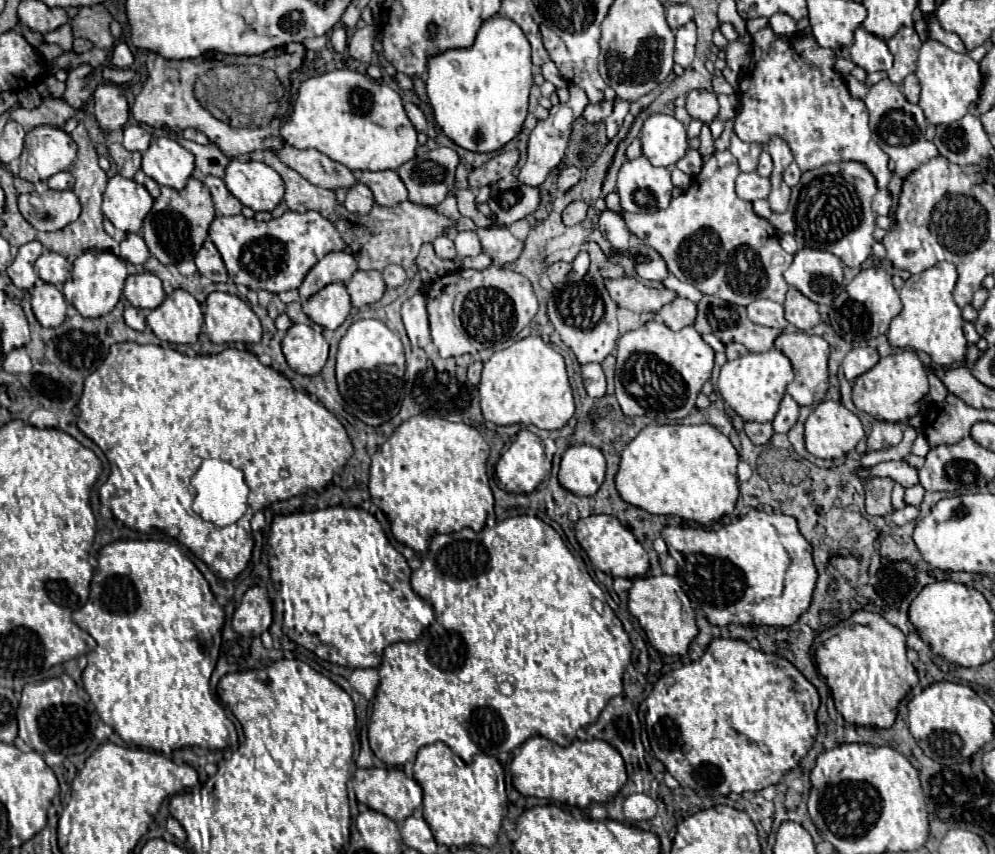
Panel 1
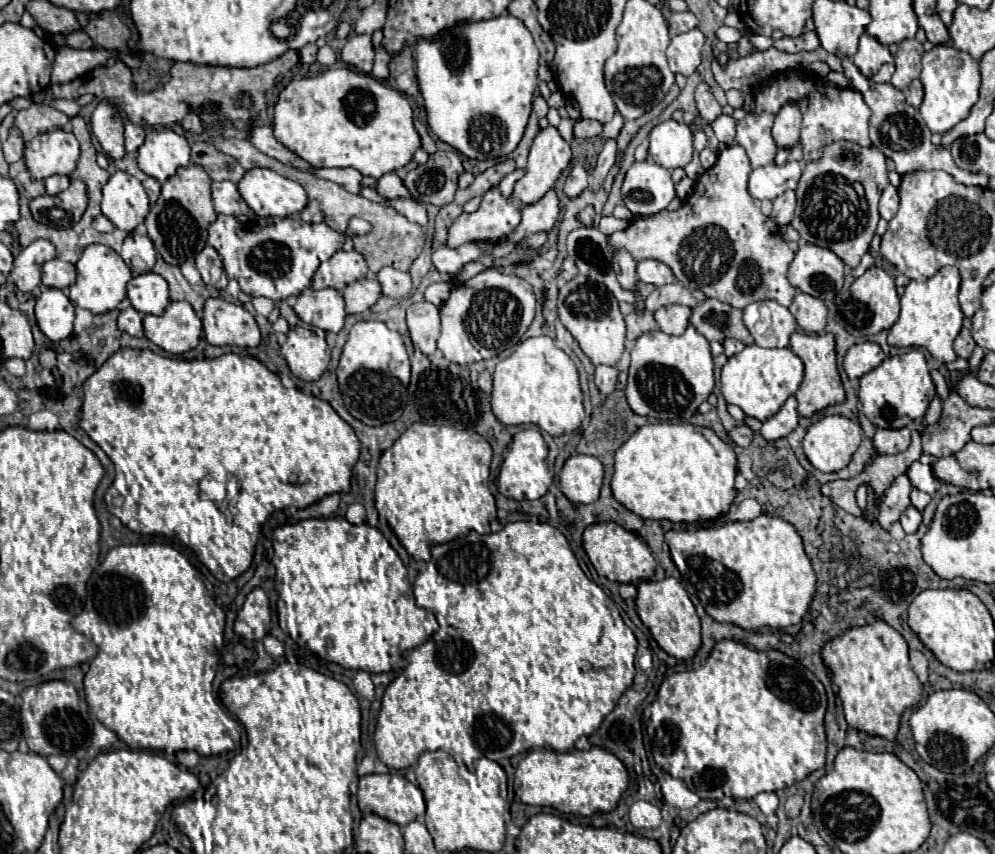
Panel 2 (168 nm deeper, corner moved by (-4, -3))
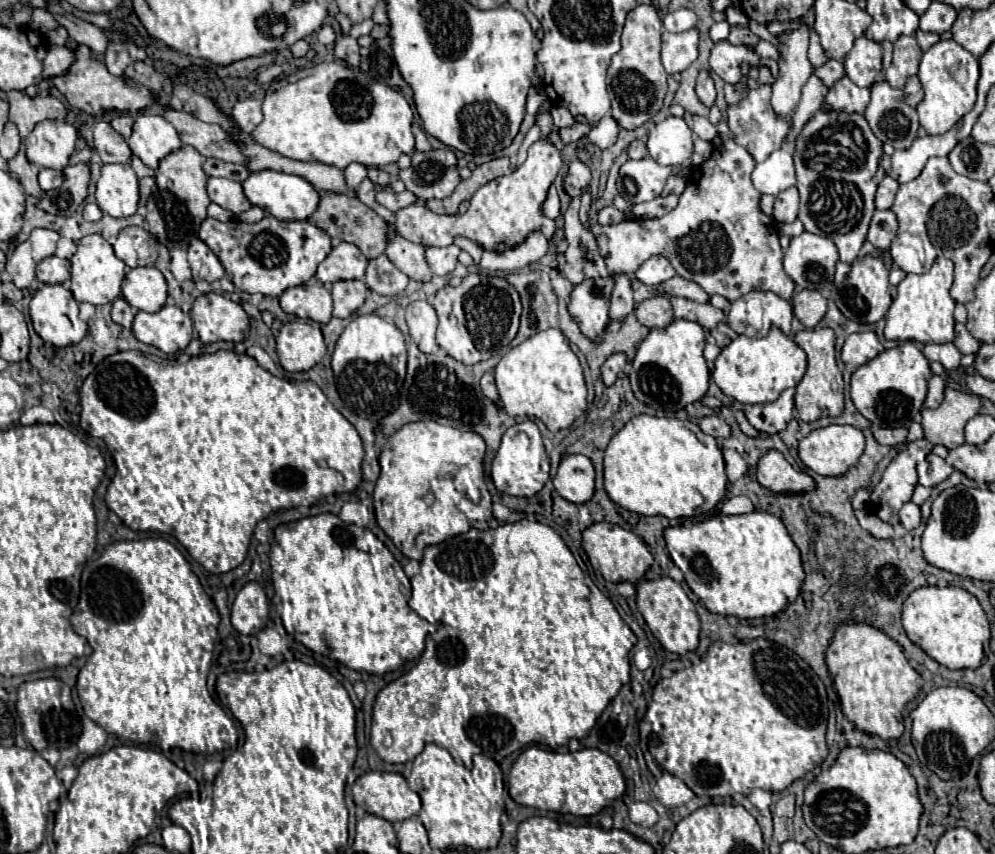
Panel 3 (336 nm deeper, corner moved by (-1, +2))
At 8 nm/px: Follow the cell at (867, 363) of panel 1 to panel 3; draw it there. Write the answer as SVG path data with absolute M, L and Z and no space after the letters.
M856 332L850 334L844 342L842 348L842 362L846 366L862 366L868 360L876 358L880 352L884 350L884 346L880 344L876 332Z

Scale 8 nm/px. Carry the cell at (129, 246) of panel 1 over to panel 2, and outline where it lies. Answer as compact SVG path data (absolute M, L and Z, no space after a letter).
M129 233L125 243L123 243L121 257L130 267L135 277L153 269L155 259L157 259L157 251L155 251L155 247L153 247L149 237L141 237L137 233Z

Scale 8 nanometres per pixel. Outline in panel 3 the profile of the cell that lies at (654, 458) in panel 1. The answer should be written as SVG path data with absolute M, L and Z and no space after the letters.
M648 414L634 416L610 440L604 452L604 490L618 506L642 516L682 518L712 510L726 494L726 472L722 450L712 436L704 436L700 428L688 420L656 418Z

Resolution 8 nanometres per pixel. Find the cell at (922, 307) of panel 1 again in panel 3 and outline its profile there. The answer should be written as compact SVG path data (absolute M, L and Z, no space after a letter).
M940 256L934 260L932 268L926 274L906 274L898 284L898 296L894 298L888 314L884 336L888 340L916 340L922 344L946 344L954 340L954 306L950 298L952 286L952 260Z

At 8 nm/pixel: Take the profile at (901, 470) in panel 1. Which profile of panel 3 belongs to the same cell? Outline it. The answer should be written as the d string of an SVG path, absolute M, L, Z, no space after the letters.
M928 454L926 460L918 464L920 484L930 486L930 488L944 482L952 472L954 472L954 468L950 464L946 464L946 460L936 456L936 454Z

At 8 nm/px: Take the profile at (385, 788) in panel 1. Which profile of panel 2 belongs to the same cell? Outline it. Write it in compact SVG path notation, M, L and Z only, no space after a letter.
M399 773L387 775L363 775L358 782L358 806L363 814L373 813L389 819L397 825L407 825L411 821L424 816L426 803L422 791Z

